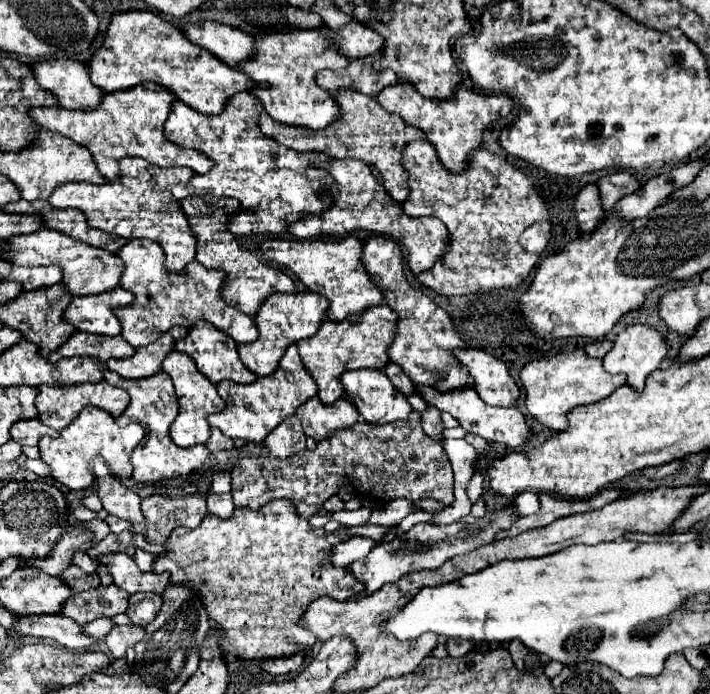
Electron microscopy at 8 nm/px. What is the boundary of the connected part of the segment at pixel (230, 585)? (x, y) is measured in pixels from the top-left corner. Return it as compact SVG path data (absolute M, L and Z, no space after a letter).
M275 499L259 511L237 507L235 515L225 521L217 515L207 515L195 529L177 527L165 541L165 553L157 559L155 569L169 571L171 583L187 583L201 593L209 617L219 629L227 631L227 637L221 643L225 653L233 651L241 659L287 657L299 651L309 651L317 643L317 637L299 625L299 619L305 615L307 605L315 597L331 595L343 601L363 593L363 583L359 583L347 567L335 567L331 563L331 549L335 543L343 543L351 537L353 535L349 533L313 529L307 519L297 515L293 501Z

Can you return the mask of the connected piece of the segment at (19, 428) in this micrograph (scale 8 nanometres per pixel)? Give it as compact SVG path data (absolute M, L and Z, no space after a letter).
M29 419L29 421L17 421L11 427L11 439L15 439L21 445L37 445L43 435L57 435L51 427L43 425L39 419Z

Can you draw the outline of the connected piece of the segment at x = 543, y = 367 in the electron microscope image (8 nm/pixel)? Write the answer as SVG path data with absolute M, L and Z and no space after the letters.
M577 347L573 351L563 351L553 357L537 359L527 363L521 369L521 381L527 391L525 407L531 417L535 417L539 423L543 423L549 429L563 431L569 425L567 413L581 405L593 405L609 397L617 387L625 383L623 375L611 375L603 369L603 359L589 357L583 347Z

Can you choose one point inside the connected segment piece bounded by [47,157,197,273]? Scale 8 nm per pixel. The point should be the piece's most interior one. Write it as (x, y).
(139, 205)

